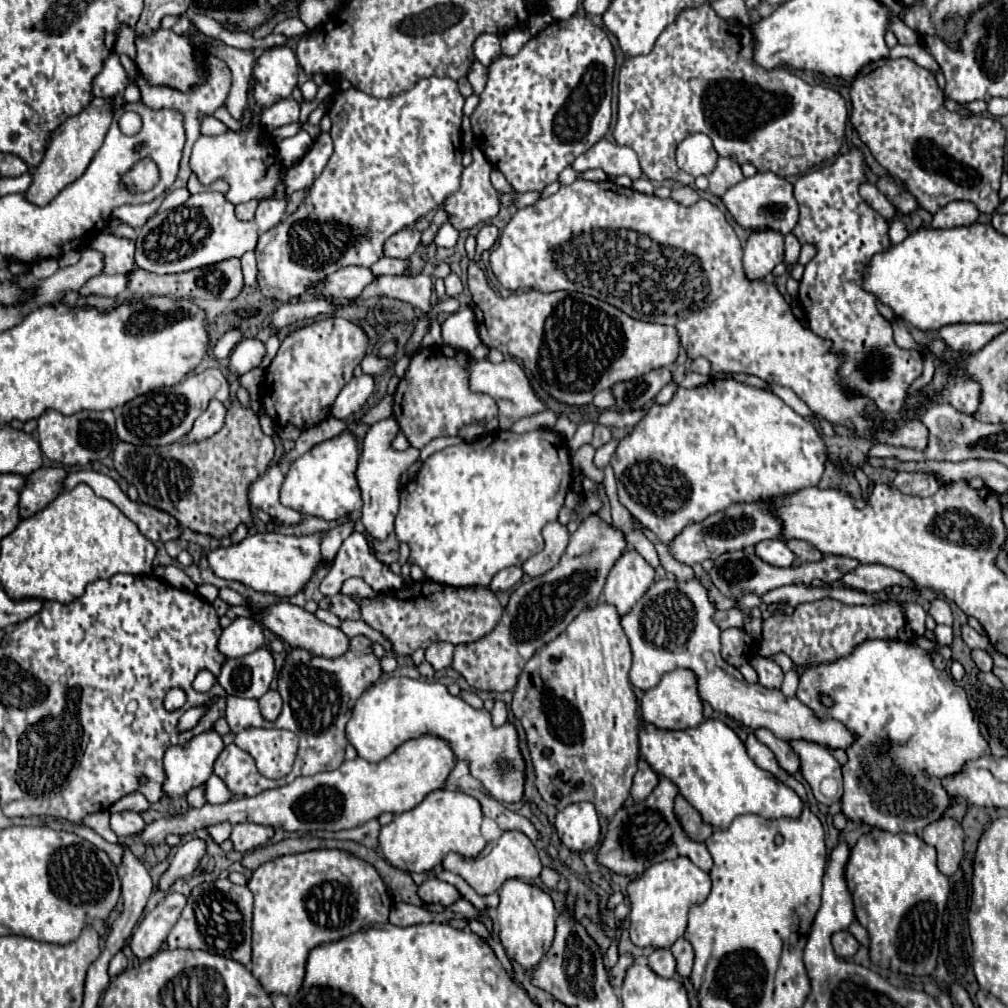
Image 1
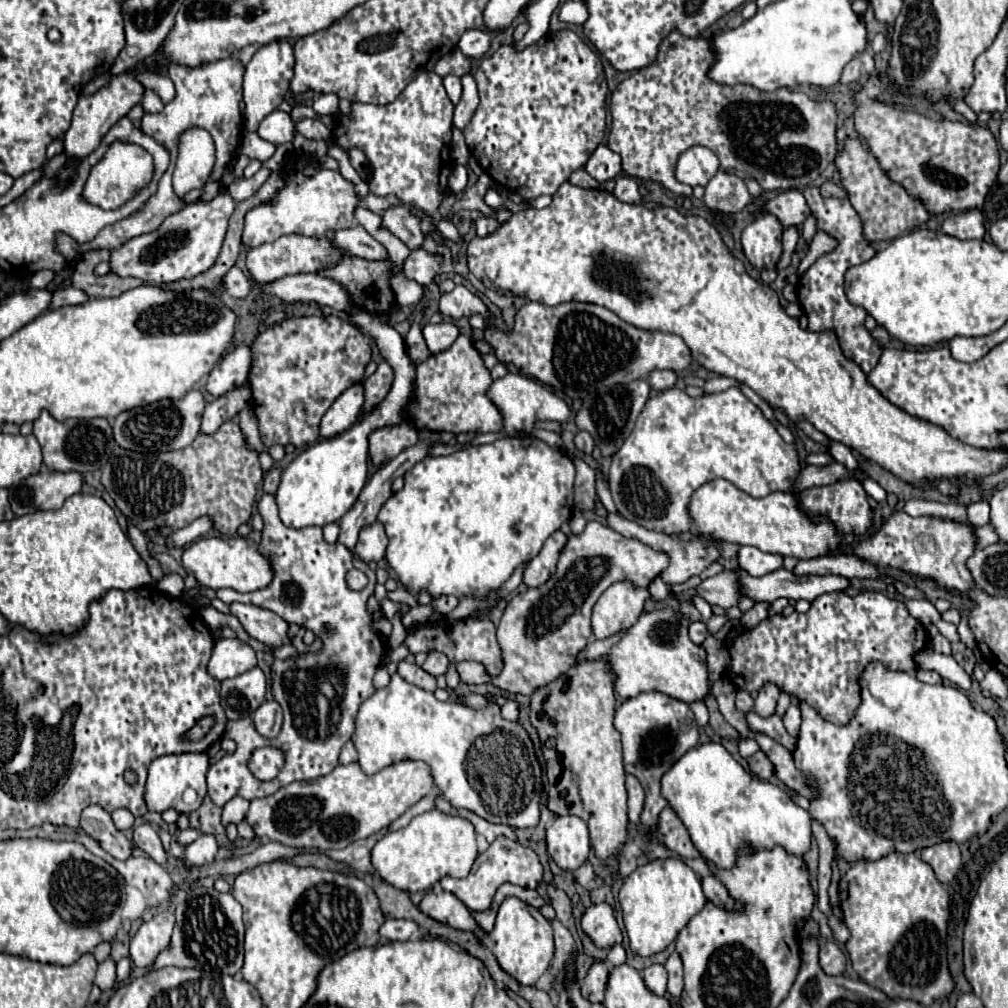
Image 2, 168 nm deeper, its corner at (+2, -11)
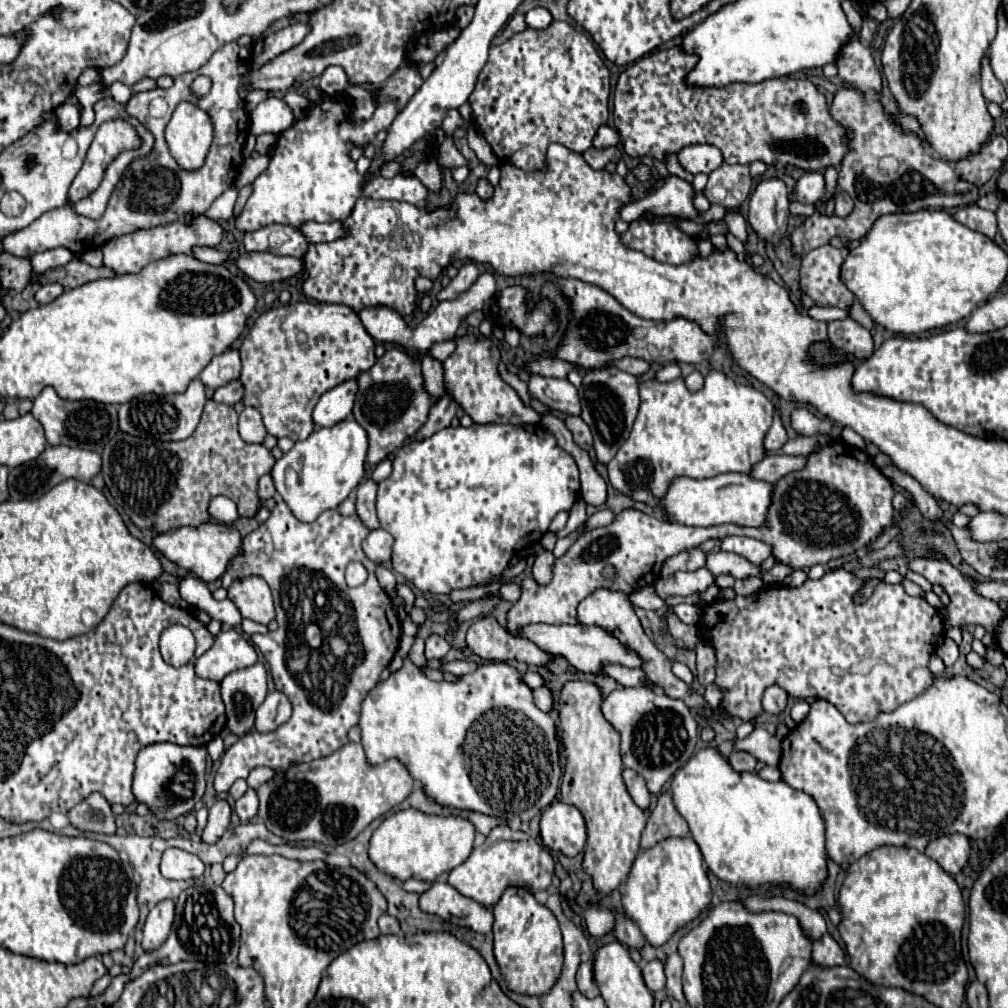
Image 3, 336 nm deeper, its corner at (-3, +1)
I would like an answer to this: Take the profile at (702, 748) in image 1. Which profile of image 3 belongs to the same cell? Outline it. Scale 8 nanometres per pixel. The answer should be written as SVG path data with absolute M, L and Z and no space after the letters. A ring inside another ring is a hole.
M705 746L675 772L671 780L671 794L679 814L689 824L691 836L699 844L707 868L717 878L731 884L749 886L773 886L785 882L797 890L803 890L805 894L819 890L827 876L825 824L815 800L805 792L793 790L783 780L769 782L755 772L735 772L729 760L717 748Z

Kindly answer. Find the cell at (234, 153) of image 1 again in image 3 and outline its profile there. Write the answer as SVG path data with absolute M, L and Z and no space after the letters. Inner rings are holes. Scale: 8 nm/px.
M181 102L167 124L165 138L179 168L195 172L203 166L213 144L211 116L191 102Z

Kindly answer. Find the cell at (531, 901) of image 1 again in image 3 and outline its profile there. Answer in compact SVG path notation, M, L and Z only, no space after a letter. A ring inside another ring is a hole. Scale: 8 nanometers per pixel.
M509 886L493 908L495 924L495 958L505 974L509 990L521 994L543 994L559 978L563 964L563 940L559 922L553 912L539 904L523 886Z

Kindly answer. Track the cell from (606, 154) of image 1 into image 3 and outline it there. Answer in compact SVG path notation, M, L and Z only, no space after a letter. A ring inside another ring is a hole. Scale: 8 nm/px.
M601 126L597 136L595 136L595 140L593 140L593 146L597 150L609 148L609 146L617 146L617 144L619 144L619 134L613 128L609 128L609 126Z

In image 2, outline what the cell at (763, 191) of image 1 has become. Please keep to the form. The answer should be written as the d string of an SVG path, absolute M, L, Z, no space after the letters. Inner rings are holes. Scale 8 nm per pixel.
M786 190L766 200L764 212L778 216L782 226L788 228L788 226L800 226L810 216L810 206L806 204L800 190Z

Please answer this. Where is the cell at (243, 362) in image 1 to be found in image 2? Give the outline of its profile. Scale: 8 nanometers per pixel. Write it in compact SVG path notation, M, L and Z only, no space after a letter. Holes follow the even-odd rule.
M238 346L230 354L222 358L222 362L210 372L206 390L218 398L238 386L242 386L248 378L248 370L252 366L252 352L248 346Z

